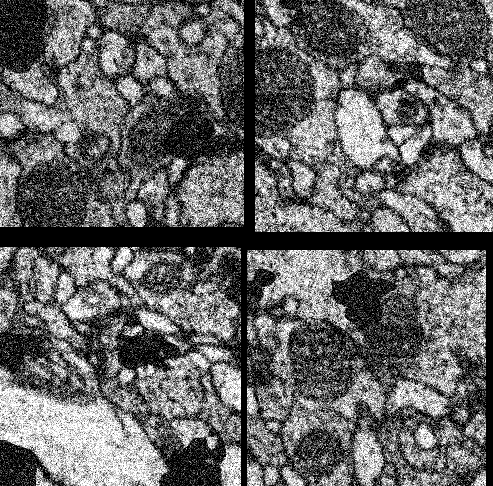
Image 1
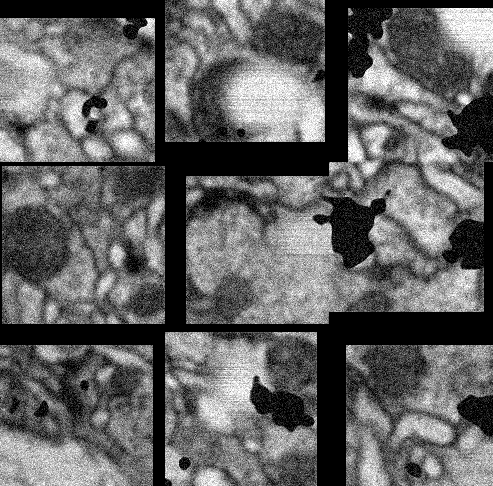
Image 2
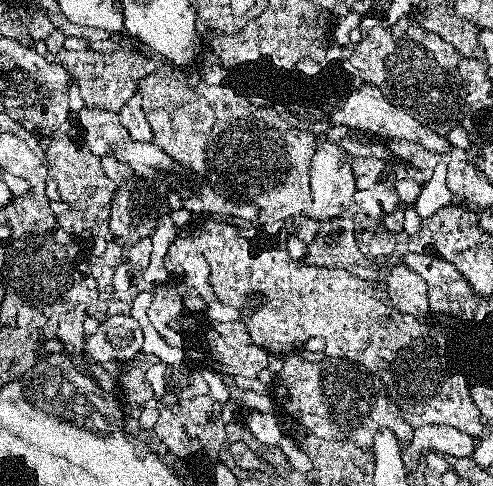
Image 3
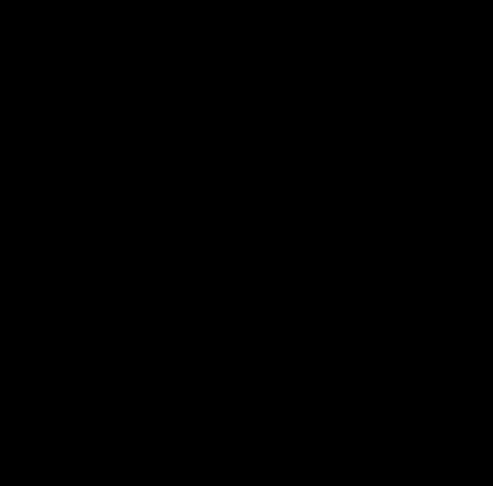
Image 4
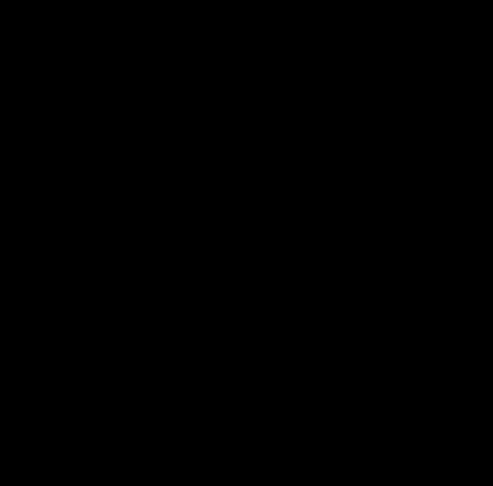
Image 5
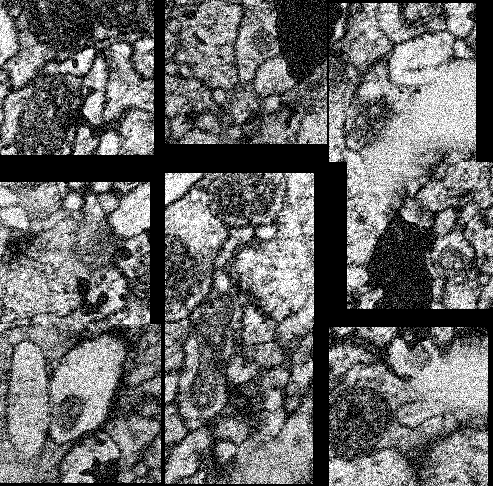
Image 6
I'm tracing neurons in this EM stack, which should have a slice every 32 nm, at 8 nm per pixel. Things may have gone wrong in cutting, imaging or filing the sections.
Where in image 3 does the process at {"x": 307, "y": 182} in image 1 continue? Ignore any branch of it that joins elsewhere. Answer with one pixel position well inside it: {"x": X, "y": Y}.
{"x": 306, "y": 229}

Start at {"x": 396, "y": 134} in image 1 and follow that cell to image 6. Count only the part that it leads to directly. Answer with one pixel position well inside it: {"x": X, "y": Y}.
{"x": 179, "y": 125}

